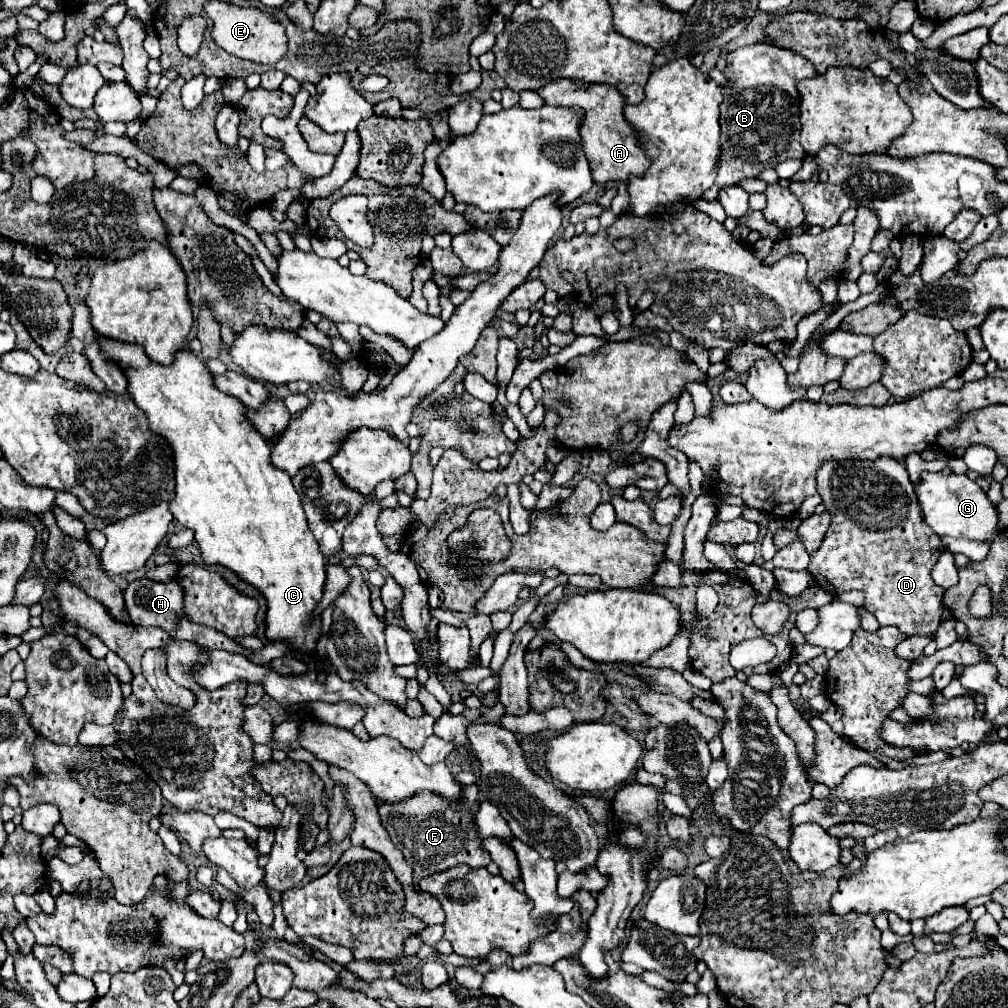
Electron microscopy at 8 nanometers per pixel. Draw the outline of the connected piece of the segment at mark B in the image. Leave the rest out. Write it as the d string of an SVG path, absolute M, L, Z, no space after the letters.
M756 43L756 45L748 45L748 47L740 47L740 49L736 49L736 51L730 51L730 53L726 55L726 61L728 61L728 65L726 65L726 69L724 69L724 75L726 75L728 83L722 87L722 91L724 91L724 101L722 101L722 105L720 105L722 155L720 155L720 163L718 163L718 177L716 177L716 181L714 181L714 185L712 185L708 191L704 191L704 199L708 199L708 201L714 201L714 199L718 197L718 191L720 191L722 187L726 187L726 185L736 185L740 179L744 179L744 177L756 177L756 175L762 173L764 169L776 167L778 163L782 163L782 161L786 161L786 159L804 159L804 155L806 155L804 149L802 149L802 145L800 145L800 95L796 93L796 81L798 81L798 79L808 79L808 77L814 77L814 75L816 75L816 69L812 67L812 63L808 63L808 59L804 59L804 57L798 55L798 53L792 53L792 51L788 51L788 49L778 49L778 47L768 45L768 43Z

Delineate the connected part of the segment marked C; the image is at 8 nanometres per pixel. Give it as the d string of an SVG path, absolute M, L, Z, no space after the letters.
M98 337L100 347L114 359L128 377L128 393L134 403L146 413L150 429L168 439L174 451L176 463L176 497L170 503L170 511L178 523L194 531L194 541L202 551L206 565L224 565L232 569L242 581L256 587L268 605L266 611L266 639L286 641L288 651L300 653L304 661L318 657L316 643L322 635L322 617L314 617L324 583L326 583L326 557L320 551L312 531L308 529L300 495L296 493L292 479L284 471L276 471L270 463L270 443L248 423L244 417L244 405L218 391L204 361L192 351L182 349L170 367L150 361L144 349L130 343Z

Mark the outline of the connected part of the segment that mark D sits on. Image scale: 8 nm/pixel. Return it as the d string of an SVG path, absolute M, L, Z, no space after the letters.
M826 461L816 473L816 487L828 513L832 515L830 529L820 549L810 555L808 563L808 571L816 577L818 585L832 595L860 589L866 593L864 609L870 611L880 625L894 625L908 637L934 635L940 625L938 605L942 603L944 589L932 581L930 571L944 547L940 537L930 531L920 513L914 485L910 485L904 461Z

